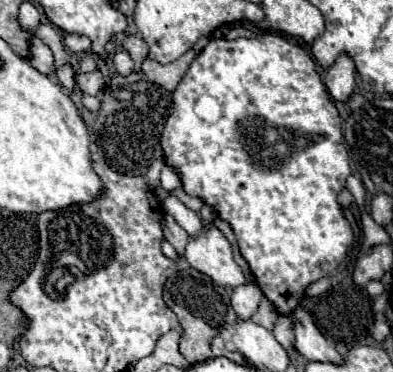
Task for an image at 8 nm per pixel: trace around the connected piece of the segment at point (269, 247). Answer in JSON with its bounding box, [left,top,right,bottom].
[161,35,355,313]

